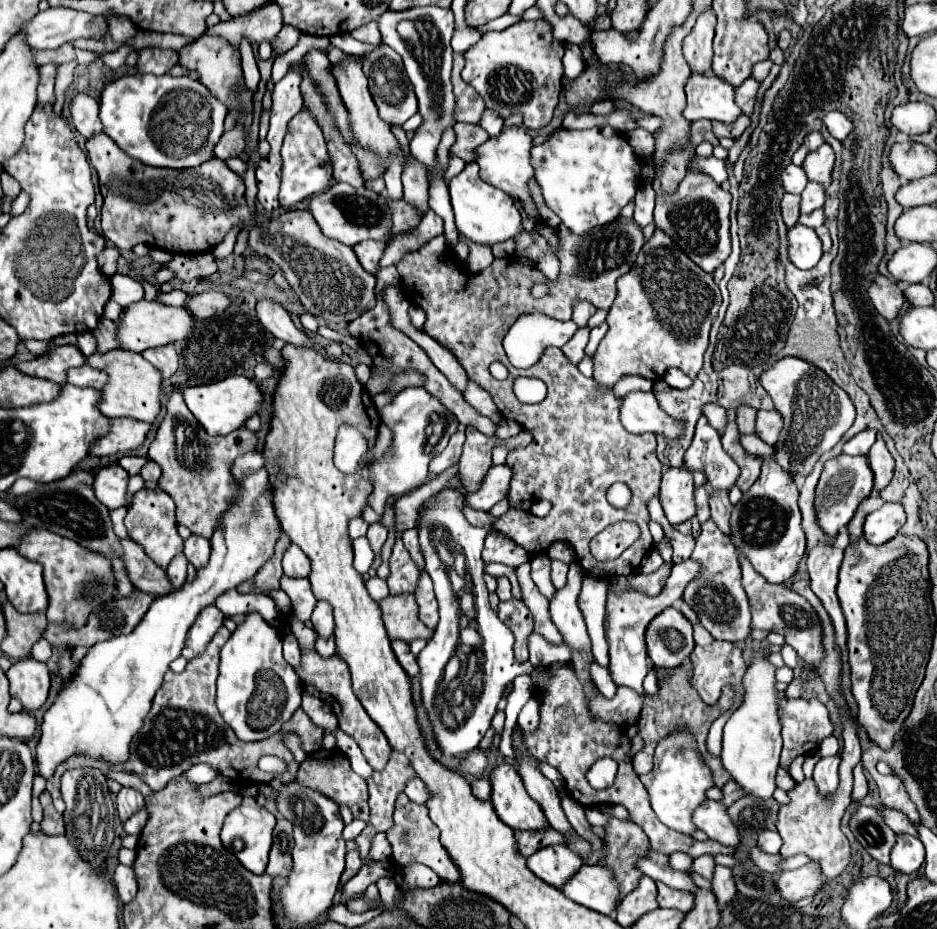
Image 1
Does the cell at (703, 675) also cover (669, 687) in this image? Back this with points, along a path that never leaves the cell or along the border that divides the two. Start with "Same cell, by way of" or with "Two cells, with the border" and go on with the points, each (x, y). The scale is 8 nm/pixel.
Two cells, with the border (688, 660), (693, 664), (692, 684), (706, 704), (716, 705), (723, 694), (723, 689), (727, 687)

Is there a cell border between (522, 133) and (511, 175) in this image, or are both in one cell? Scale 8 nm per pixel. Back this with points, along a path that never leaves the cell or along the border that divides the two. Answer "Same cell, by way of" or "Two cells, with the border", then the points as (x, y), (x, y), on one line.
Same cell, by way of (511, 154)

